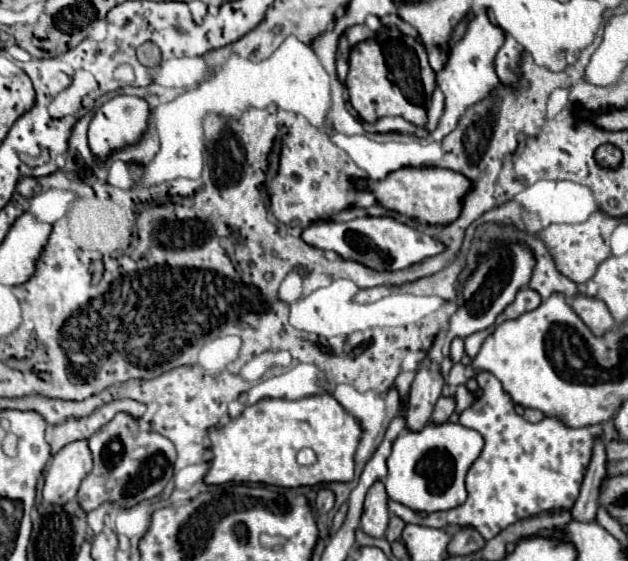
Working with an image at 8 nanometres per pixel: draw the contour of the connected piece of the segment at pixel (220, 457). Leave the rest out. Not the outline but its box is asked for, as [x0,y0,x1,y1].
[205,394,361,488]

